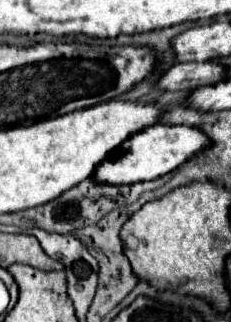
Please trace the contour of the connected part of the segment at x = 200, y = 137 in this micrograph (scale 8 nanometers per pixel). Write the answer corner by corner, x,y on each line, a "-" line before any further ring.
156,123
146,127
146,131
138,131
130,139
126,139
126,143
120,145
120,153
118,151
112,153
98,165
98,171
94,171
92,179
96,183
118,183
118,185
150,181
174,171
206,145
208,145
206,135
194,127

